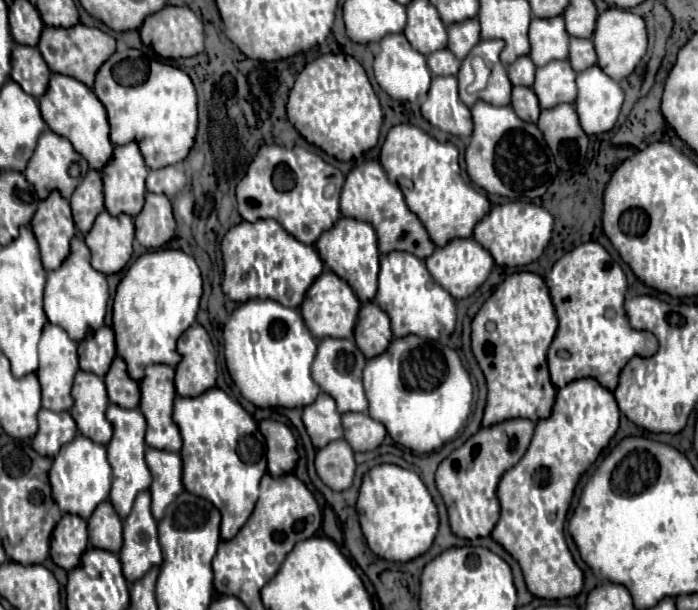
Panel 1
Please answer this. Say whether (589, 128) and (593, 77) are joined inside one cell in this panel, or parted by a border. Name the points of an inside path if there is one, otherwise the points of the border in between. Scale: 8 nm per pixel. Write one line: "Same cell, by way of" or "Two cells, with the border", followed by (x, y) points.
Same cell, by way of (596, 111)

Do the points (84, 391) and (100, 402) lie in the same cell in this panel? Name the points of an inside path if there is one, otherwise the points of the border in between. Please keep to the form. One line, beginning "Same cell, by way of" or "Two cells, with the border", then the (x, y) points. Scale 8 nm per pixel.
Same cell, by way of (97, 396)

